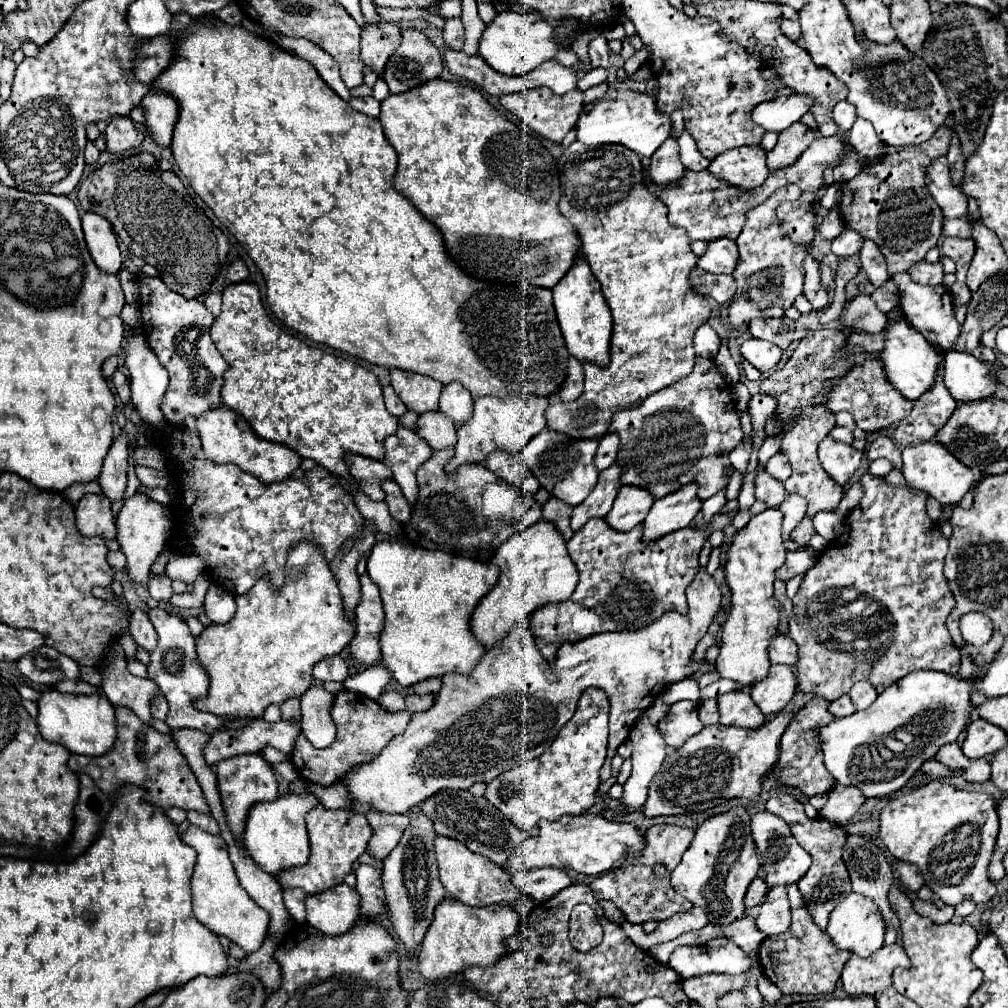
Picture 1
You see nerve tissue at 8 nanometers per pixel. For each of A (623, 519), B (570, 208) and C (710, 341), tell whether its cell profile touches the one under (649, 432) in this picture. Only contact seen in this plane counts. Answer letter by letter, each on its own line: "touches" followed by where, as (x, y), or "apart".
A: touches (640, 487)
B: touches (650, 395)
C: touches (706, 357)

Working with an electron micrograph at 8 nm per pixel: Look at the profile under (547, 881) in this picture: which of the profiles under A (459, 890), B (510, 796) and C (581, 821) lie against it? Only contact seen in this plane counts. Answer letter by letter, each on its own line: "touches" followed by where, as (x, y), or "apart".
A: touches (514, 885)
B: apart
C: touches (538, 868)

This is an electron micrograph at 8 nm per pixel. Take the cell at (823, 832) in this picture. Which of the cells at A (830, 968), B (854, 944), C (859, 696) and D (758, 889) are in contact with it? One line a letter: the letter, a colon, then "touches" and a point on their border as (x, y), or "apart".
A: touches (808, 910)
B: touches (834, 908)
C: apart
D: apart

